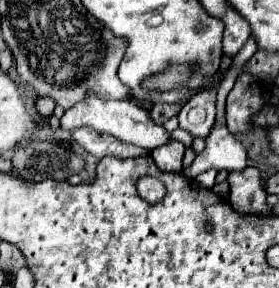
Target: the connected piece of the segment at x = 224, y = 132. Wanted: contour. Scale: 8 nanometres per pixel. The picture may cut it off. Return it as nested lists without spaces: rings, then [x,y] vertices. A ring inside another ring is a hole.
[[[213,126],[205,150],[193,160],[189,168],[183,170],[185,176],[199,176],[201,172],[209,168],[217,170],[243,170],[247,166],[247,152],[241,146],[241,142],[235,140],[235,136],[227,130],[227,126]]]

